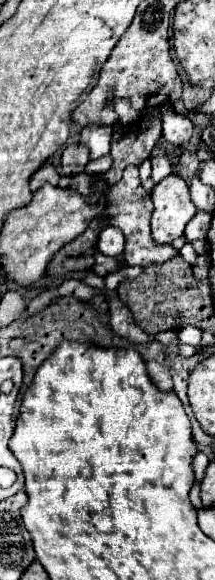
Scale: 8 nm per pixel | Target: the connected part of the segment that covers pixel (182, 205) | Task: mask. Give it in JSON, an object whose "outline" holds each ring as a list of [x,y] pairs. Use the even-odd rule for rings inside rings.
{"outline":[[[172,173],[154,187],[152,201],[152,237],[156,243],[172,243],[184,233],[186,223],[196,215],[188,183]]]}

